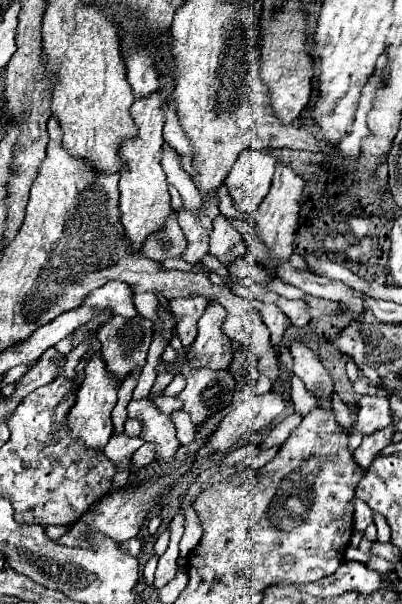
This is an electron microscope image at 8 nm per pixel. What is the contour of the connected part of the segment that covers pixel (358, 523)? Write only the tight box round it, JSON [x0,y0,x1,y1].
[353,499,373,531]

